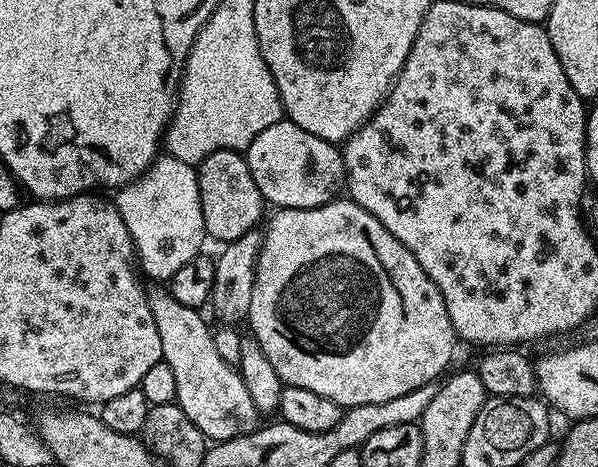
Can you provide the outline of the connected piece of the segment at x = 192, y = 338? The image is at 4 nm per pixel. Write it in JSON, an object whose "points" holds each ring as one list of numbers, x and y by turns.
{"points":[[153,286,147,292,149,305,151,306,151,318,155,318,155,330,159,330,159,346,163,346,162,361,167,366,171,366,171,371,175,374,175,402,199,426,199,430,204,434,206,441,216,442,218,440,230,440,239,438,243,434,253,432,259,426,259,413,255,402,251,402,251,394,247,386,243,386,241,373,234,365,227,363,215,350,211,324,201,317,202,313,191,306,183,306,183,302,169,292,168,287]]}

